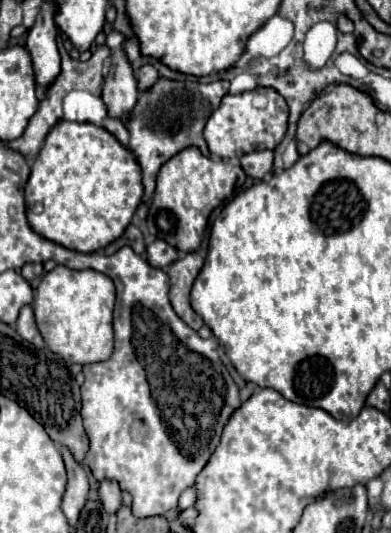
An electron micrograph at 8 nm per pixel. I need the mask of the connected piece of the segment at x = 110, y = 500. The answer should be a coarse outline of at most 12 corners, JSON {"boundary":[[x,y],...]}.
{"boundary":[[116,481],[100,483],[100,501],[108,513],[122,507]]}

